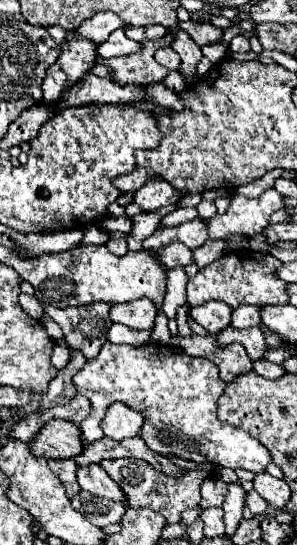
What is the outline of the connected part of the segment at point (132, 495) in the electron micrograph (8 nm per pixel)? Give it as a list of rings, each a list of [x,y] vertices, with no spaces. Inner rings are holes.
[[[132,457],[108,459],[108,461],[102,461],[100,465],[124,489],[126,499],[128,499],[128,507],[136,507],[136,509],[148,507],[156,513],[162,513],[168,523],[178,523],[180,515],[186,509],[198,507],[198,503],[200,503],[200,481],[204,481],[204,477],[214,475],[214,469],[216,469],[216,465],[212,465],[212,461],[204,461],[198,469],[186,469],[184,477],[168,477],[166,473],[152,469],[152,465],[148,465],[146,461],[132,459]]]

